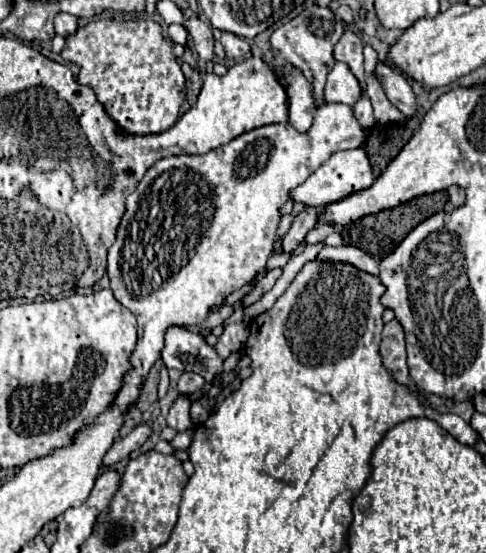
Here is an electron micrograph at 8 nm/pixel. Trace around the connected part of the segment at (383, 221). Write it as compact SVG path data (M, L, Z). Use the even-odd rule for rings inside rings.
M442 190L442 192L434 192L434 194L424 194L424 196L418 196L418 198L412 198L410 202L404 202L396 208L390 208L390 210L382 210L378 214L370 214L370 216L364 216L360 220L356 220L354 224L348 224L344 228L340 228L340 236L344 240L344 244L348 246L356 246L356 248L362 248L364 252L370 252L374 258L384 258L388 254L392 254L398 244L408 236L408 232L412 228L416 228L420 222L424 222L426 218L430 218L432 214L436 212L442 212L444 210L444 204L448 202L448 194Z

